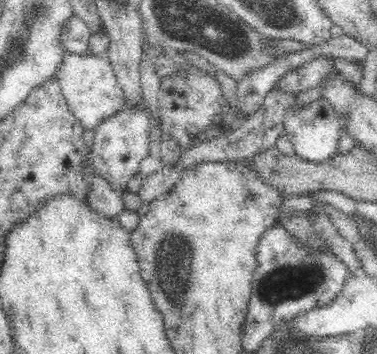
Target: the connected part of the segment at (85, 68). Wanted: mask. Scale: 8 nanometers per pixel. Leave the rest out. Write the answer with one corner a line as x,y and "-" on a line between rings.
68,53
58,66
55,77
67,99
70,111
86,130
94,131
98,123
102,123
106,118
120,111
125,104
124,92
117,82
116,74
107,56

